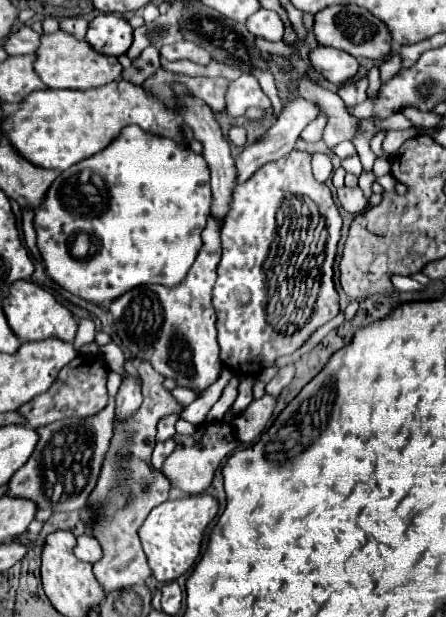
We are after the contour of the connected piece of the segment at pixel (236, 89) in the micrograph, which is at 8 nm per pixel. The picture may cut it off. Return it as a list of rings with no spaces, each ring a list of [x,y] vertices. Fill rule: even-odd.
[[[243,73],[239,79],[229,83],[229,91],[225,99],[227,99],[229,117],[241,117],[247,107],[261,107],[261,109],[271,107],[269,97],[263,93],[257,79],[249,73]]]

